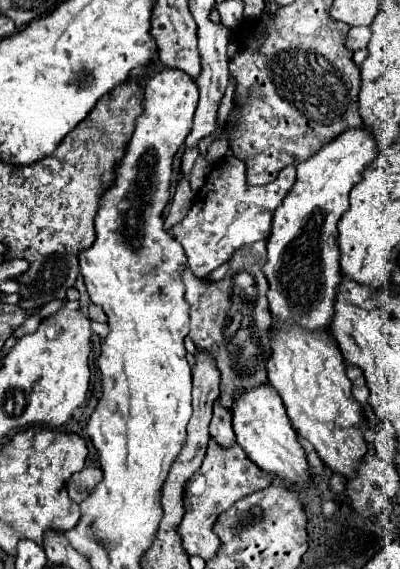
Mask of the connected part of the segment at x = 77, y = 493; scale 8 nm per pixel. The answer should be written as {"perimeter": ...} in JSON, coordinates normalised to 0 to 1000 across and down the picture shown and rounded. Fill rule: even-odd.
{"perimeter":[[[210,822],[205,830],[190,830],[175,837],[175,844],[165,847],[165,861],[175,879],[185,879],[190,886],[205,882],[235,858],[240,851],[255,847],[255,826],[250,822]]]}

